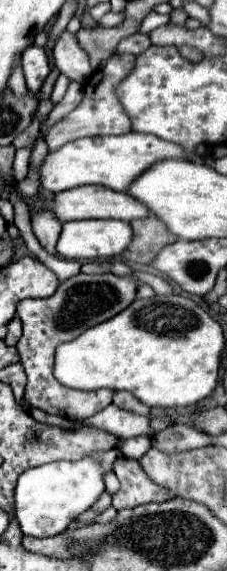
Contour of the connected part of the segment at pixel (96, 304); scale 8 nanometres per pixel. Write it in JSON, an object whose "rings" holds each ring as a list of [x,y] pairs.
{"rings":[[[77,274],[65,282],[59,284],[57,292],[43,300],[21,300],[17,306],[17,316],[23,322],[23,336],[17,342],[17,352],[21,358],[21,364],[27,374],[27,388],[25,398],[33,408],[41,408],[49,414],[59,414],[69,420],[83,420],[105,406],[111,404],[113,390],[95,390],[95,392],[81,392],[71,390],[63,384],[59,384],[53,376],[53,358],[55,348],[63,342],[75,340],[79,334],[85,332],[85,328],[91,328],[95,324],[101,324],[121,310],[125,310],[137,294],[139,280],[135,276],[115,276],[115,274]]]}

